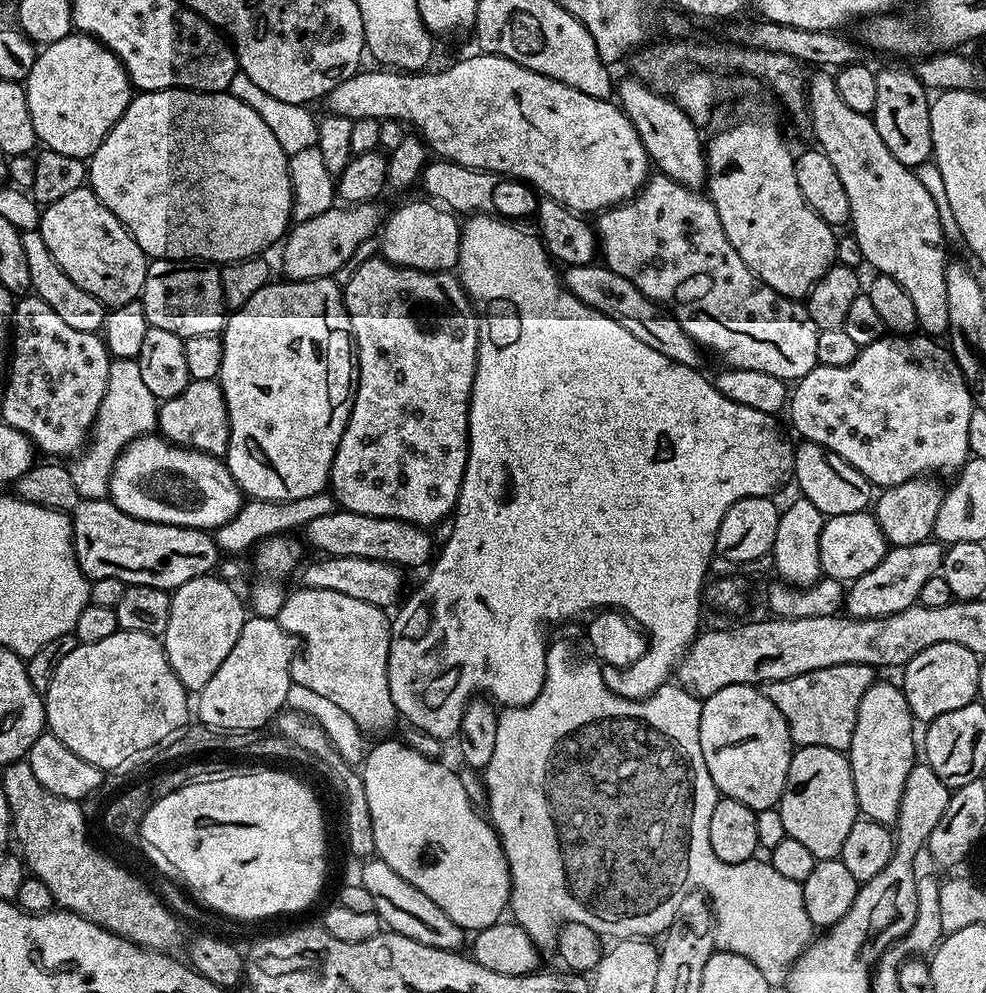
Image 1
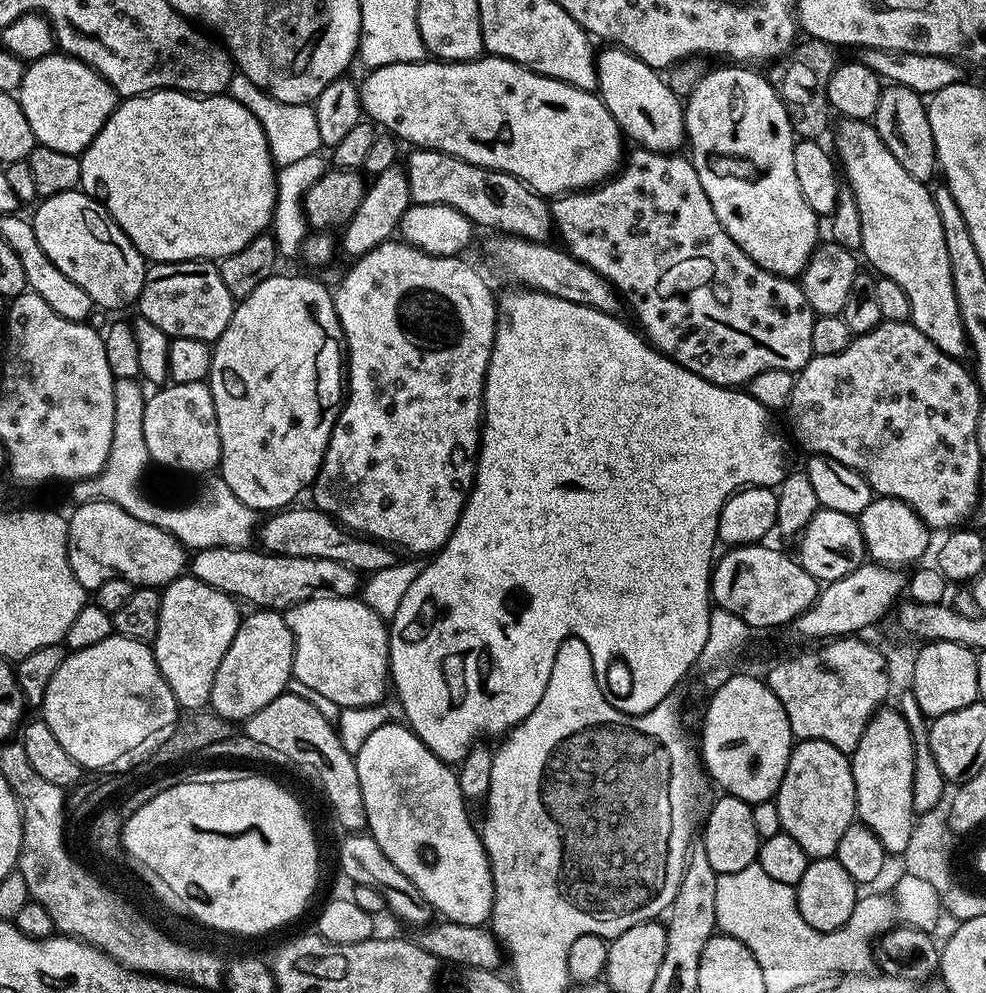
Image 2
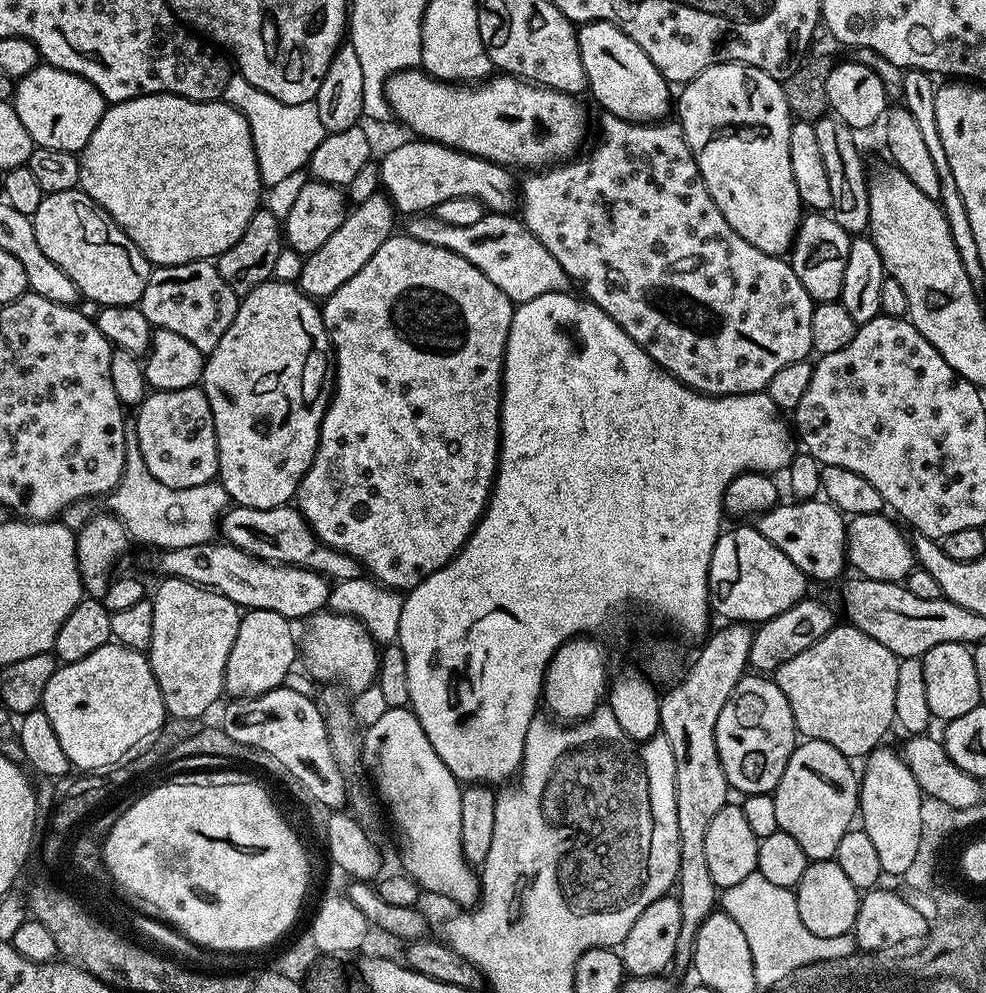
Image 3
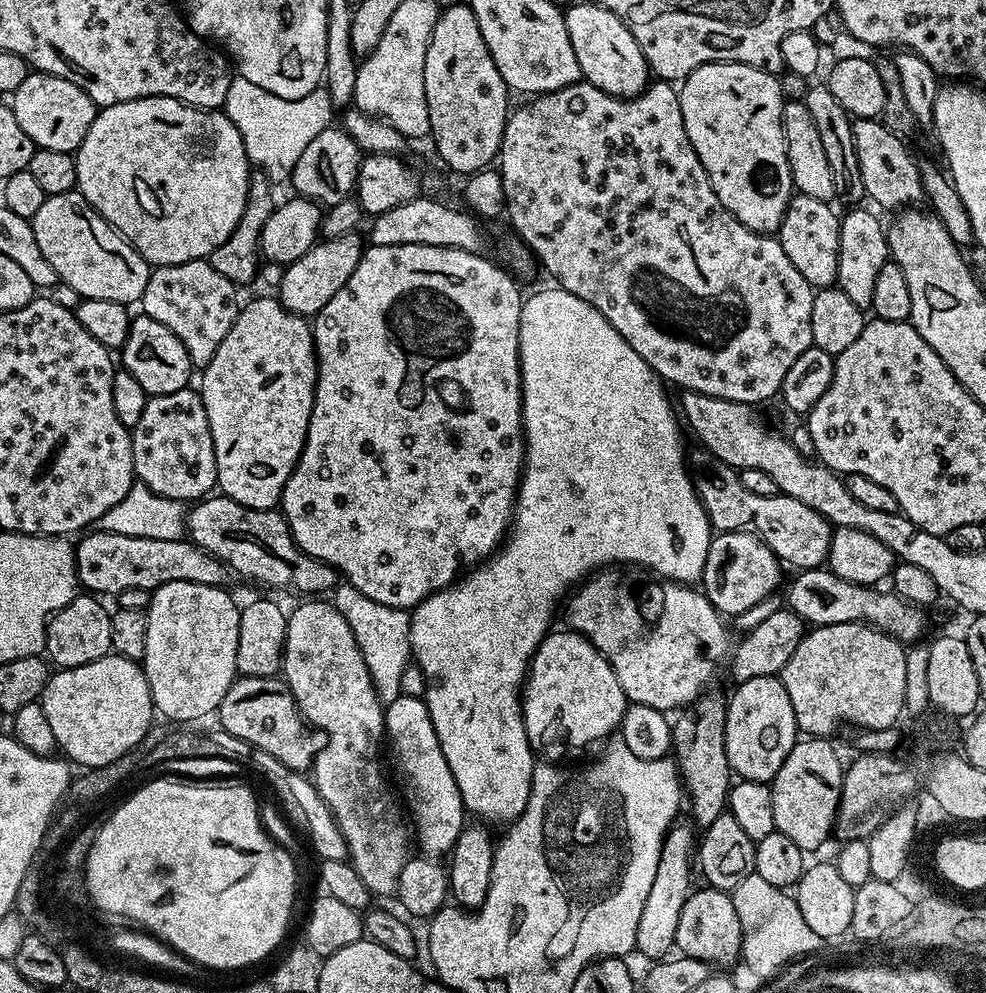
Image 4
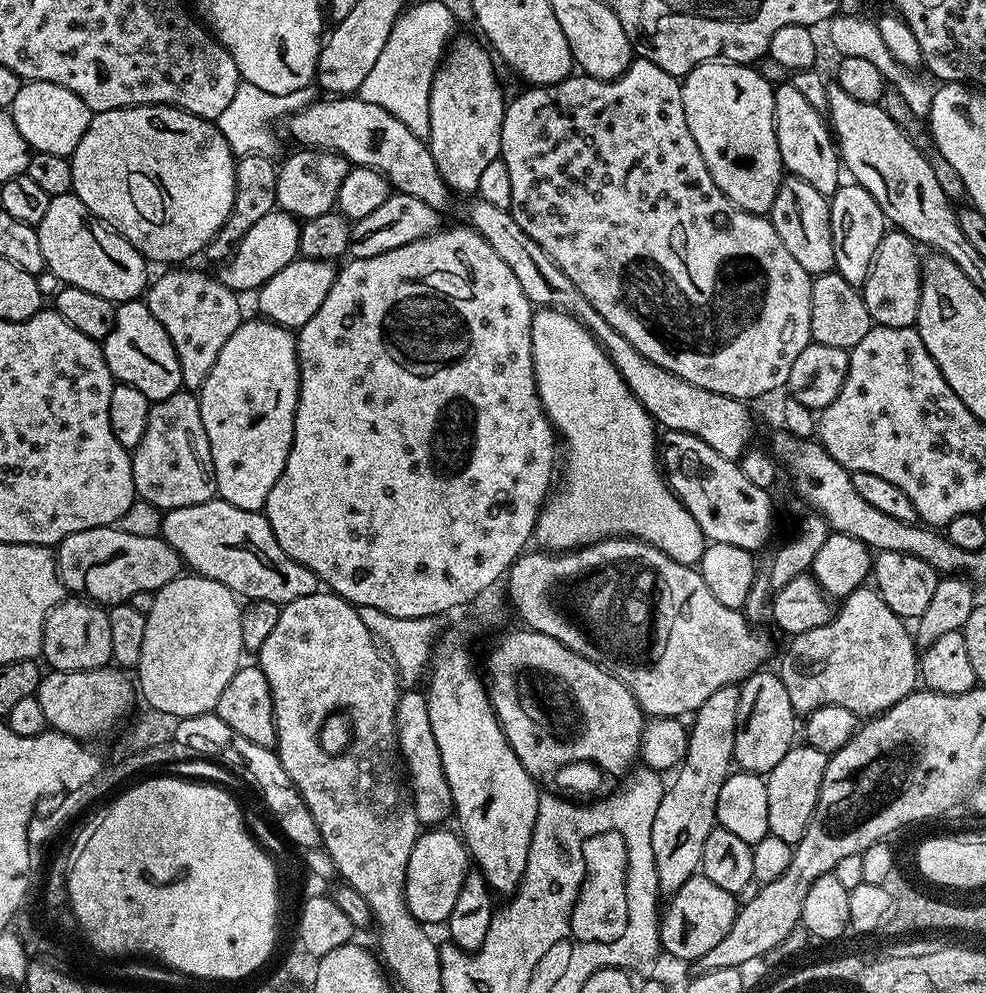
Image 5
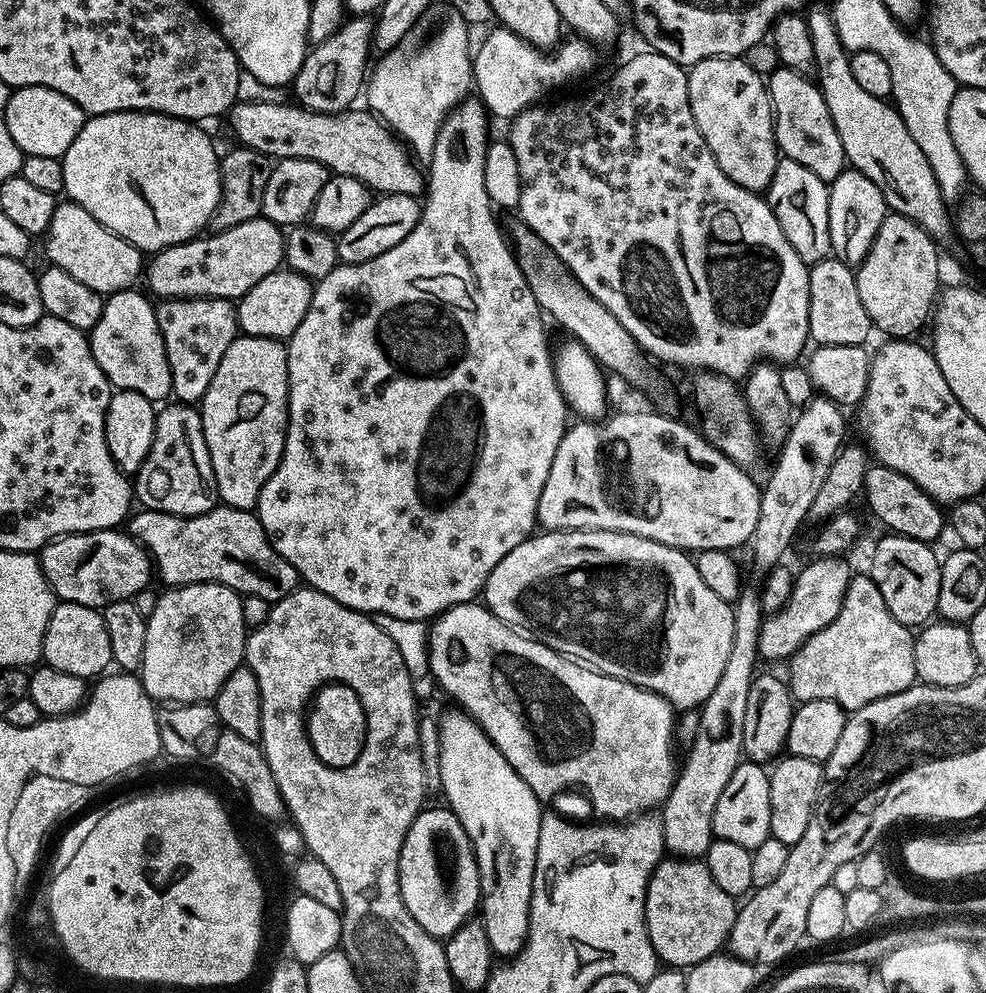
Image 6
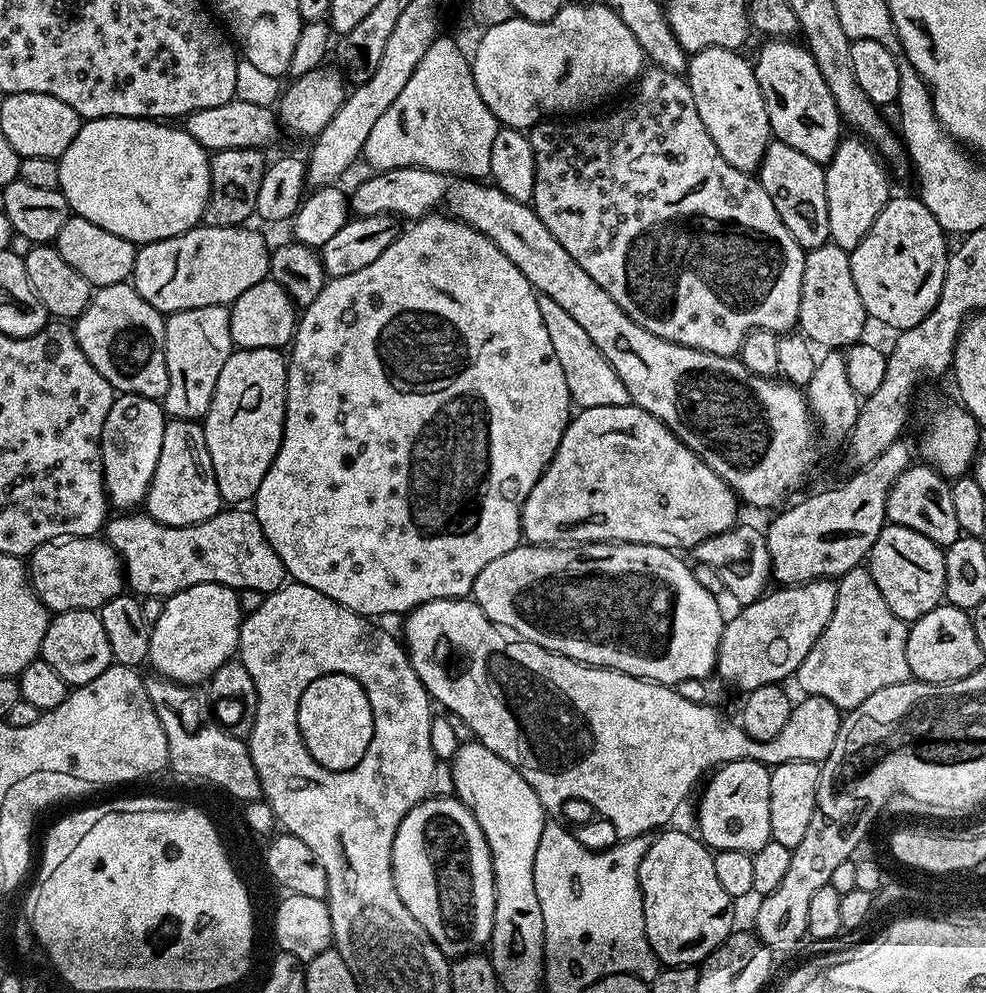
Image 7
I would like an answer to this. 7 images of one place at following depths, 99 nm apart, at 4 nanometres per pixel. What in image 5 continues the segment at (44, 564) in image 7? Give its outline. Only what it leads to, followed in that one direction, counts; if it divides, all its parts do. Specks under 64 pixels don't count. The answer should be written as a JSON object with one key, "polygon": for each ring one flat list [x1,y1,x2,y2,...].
{"polygon":[[119,526,70,534,54,555,56,572,65,589,72,594,83,594,101,606,123,604,139,592,156,592,182,572,180,556,159,535,130,534]]}

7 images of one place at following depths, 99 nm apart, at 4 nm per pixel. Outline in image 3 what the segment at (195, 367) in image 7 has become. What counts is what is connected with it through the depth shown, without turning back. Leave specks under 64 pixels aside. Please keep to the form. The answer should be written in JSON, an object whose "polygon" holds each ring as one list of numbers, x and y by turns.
{"polygon":[[195,260,153,267,139,307,144,309,153,326,182,334,186,342,191,342,193,346,198,346,200,352,207,354,218,346,222,334,226,334,230,322,234,322,240,302,241,297,236,296,226,282,222,282,222,274,218,274,212,260]]}

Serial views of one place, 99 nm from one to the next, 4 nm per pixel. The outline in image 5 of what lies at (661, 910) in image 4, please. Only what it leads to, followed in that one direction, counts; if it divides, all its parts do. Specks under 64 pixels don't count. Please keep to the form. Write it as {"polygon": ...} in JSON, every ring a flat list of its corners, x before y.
{"polygon":[[734,684,722,686,722,690,714,690,714,694,710,694,710,698,706,698,703,706,691,717,692,724,690,723,688,728,688,749,684,761,678,765,678,771,671,777,672,784,670,780,665,787,664,797,658,806,658,814,654,814,654,826,650,826,650,846,654,850,654,866,661,893,677,892,688,879,700,872,702,846,706,846,706,837,709,836,710,830,717,827,718,790,722,790,722,782,726,782,726,778,734,768,739,705,739,687]]}

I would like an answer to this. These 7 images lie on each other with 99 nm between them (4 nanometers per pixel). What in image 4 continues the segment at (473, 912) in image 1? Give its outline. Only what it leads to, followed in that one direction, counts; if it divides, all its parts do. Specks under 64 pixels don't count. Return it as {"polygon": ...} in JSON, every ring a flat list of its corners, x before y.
{"polygon":[[401,694,385,707,384,730,390,744,392,740,396,760,404,771,403,799,414,825,415,839,416,836,420,839,421,846,428,851,425,853,451,853,458,834,465,826,466,813,462,798,458,794,458,786,454,782,454,774,450,774,450,766,446,766,446,758,440,749,428,705,419,695]]}

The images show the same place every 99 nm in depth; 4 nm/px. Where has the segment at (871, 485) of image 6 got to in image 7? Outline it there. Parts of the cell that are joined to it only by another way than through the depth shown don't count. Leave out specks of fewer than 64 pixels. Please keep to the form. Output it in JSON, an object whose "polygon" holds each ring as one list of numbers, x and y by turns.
{"polygon":[[913,463,905,472,898,474,894,486,890,486,890,494,886,498,888,520,910,530,918,530,918,534,930,538,930,542,935,544,952,544,962,533,958,517,954,514,954,501,950,499,951,489,951,483,931,464]]}

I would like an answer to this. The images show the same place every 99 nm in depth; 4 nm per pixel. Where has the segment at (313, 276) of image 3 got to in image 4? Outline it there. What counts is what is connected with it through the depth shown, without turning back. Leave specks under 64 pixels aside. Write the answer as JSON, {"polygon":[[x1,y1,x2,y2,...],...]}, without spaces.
{"polygon":[[355,231,342,238,321,239,313,244,310,250,306,250,302,258,287,265,282,274,282,286,278,297,281,306,296,316,315,318,322,306,326,306,326,302,330,302,330,298,334,298,334,294,338,294,342,286,346,286,350,274,354,274,366,247,362,236,360,241,360,236,361,233]]}

